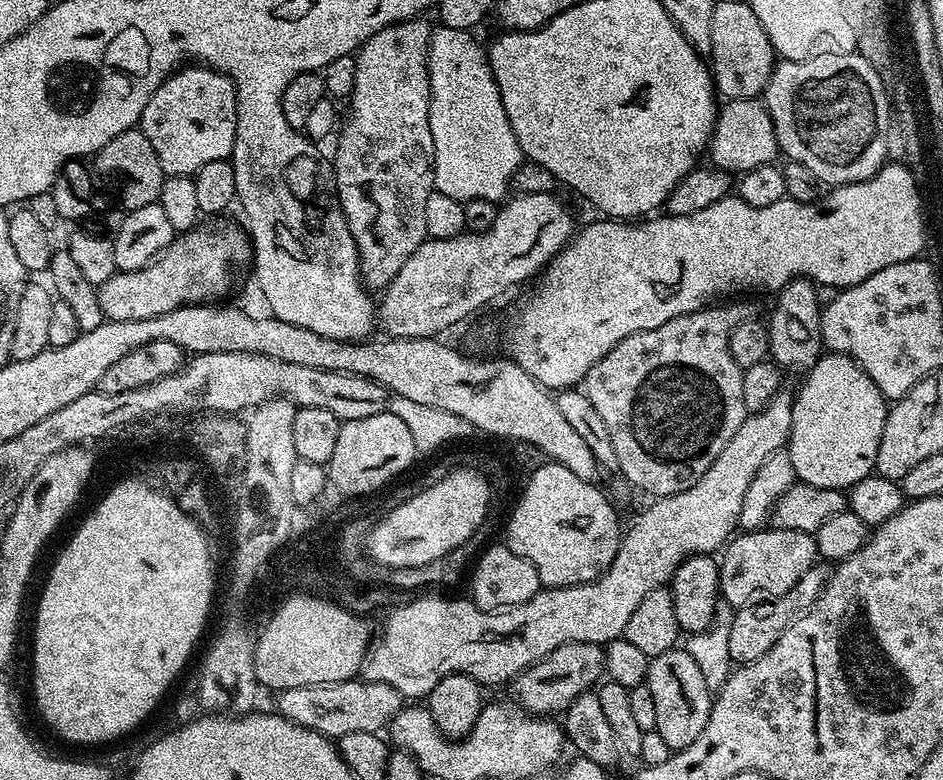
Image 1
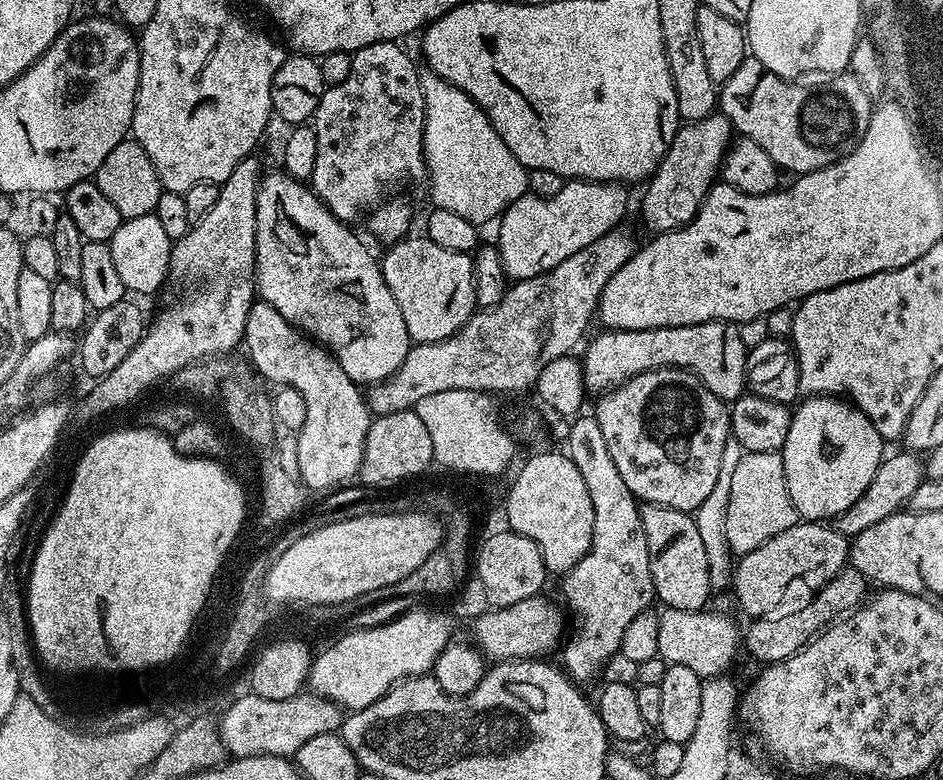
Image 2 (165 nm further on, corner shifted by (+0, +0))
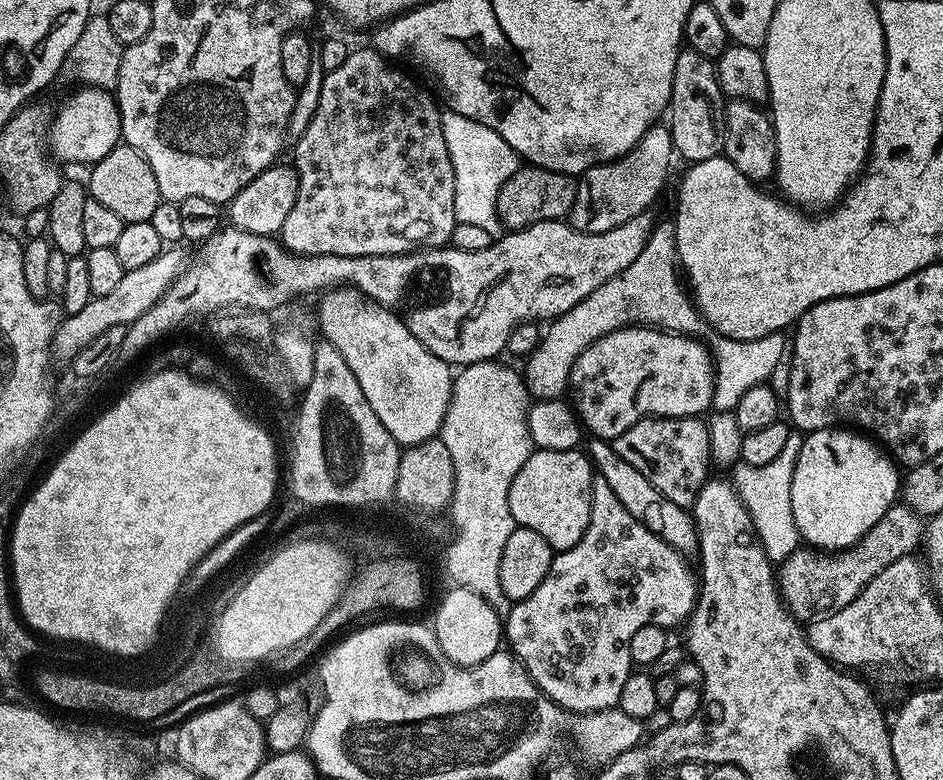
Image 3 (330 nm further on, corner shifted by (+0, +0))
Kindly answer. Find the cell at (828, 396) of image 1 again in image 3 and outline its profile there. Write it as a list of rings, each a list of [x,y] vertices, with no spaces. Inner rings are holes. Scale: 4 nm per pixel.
[[[837,426],[807,433],[794,466],[794,482],[790,482],[790,506],[794,506],[801,541],[817,550],[839,550],[856,544],[897,503],[902,492],[899,470],[897,461],[875,439],[859,431]]]

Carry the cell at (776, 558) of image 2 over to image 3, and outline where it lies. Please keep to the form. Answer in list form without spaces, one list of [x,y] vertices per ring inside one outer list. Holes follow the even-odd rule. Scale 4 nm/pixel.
[[[893,506],[882,519],[874,522],[861,540],[839,550],[817,550],[801,546],[783,560],[778,568],[778,593],[788,613],[801,622],[811,622],[818,616],[836,612],[854,602],[854,598],[890,562],[909,555],[922,536],[922,520],[906,506]]]

